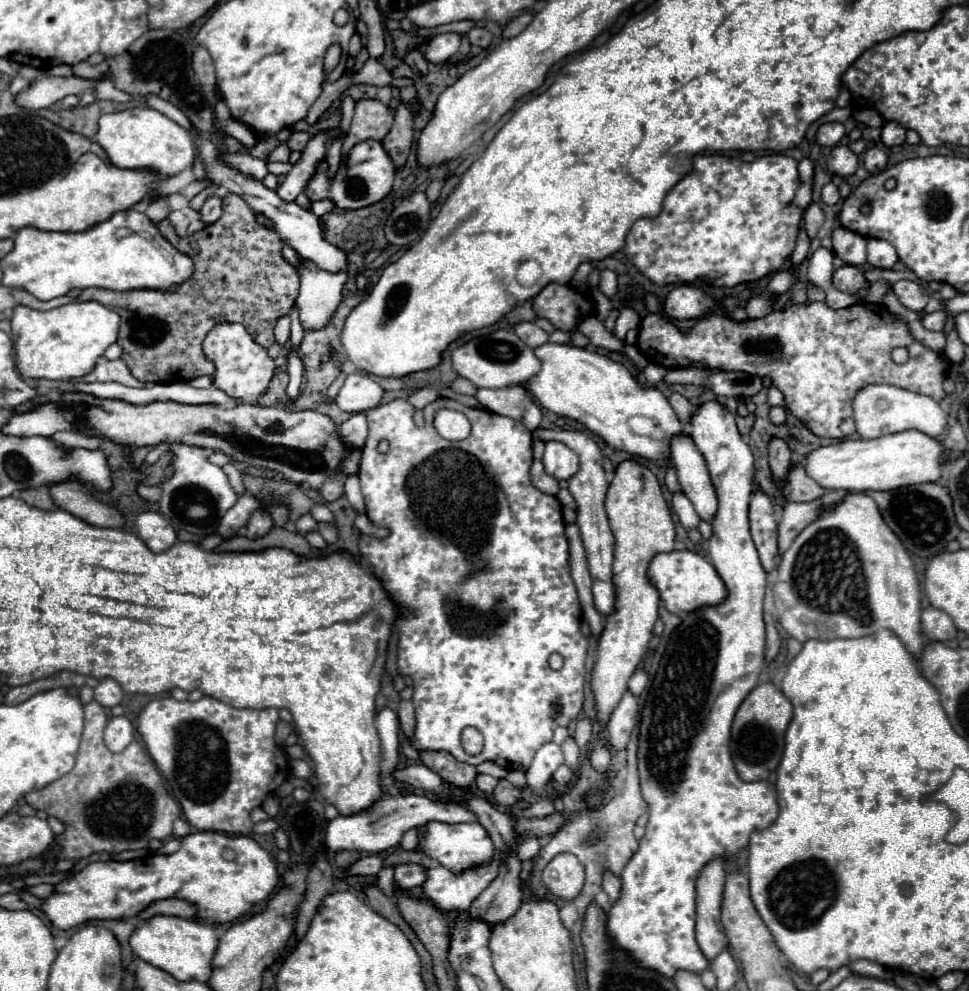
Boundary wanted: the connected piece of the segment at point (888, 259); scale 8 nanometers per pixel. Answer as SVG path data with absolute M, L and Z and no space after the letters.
M868 238L868 264L874 268L892 268L898 262L896 250L878 238Z

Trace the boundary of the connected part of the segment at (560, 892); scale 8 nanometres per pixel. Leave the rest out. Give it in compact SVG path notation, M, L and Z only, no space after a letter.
M558 854L542 870L542 882L554 896L574 900L584 886L584 866L574 854Z

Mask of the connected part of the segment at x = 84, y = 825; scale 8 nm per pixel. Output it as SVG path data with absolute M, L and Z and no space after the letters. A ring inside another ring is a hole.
M92 700L90 704L84 706L84 714L86 714L84 734L82 734L74 770L70 774L58 778L56 782L48 784L46 788L26 794L26 802L32 808L44 810L48 816L56 816L60 822L64 822L64 832L56 836L56 844L62 848L60 858L74 858L74 862L78 862L80 858L88 858L96 852L118 854L124 850L146 848L152 838L156 838L156 840L170 838L172 824L176 818L180 818L180 806L166 792L160 770L156 768L156 764L148 756L148 752L138 742L132 742L120 754L110 752L102 740L102 732L106 726L106 710L96 700Z

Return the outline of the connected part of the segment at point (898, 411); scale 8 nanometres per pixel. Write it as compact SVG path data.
M870 384L862 388L854 398L854 418L860 438L880 438L910 428L938 438L946 428L946 412L940 408L936 400L890 384Z

